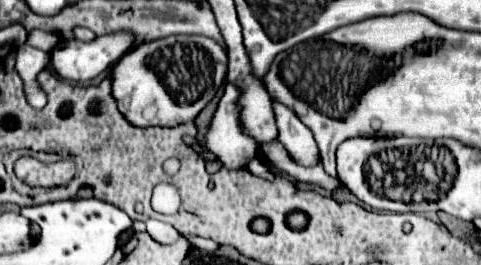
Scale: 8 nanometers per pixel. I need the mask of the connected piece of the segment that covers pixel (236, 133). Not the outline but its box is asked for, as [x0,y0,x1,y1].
[204,84,258,168]

